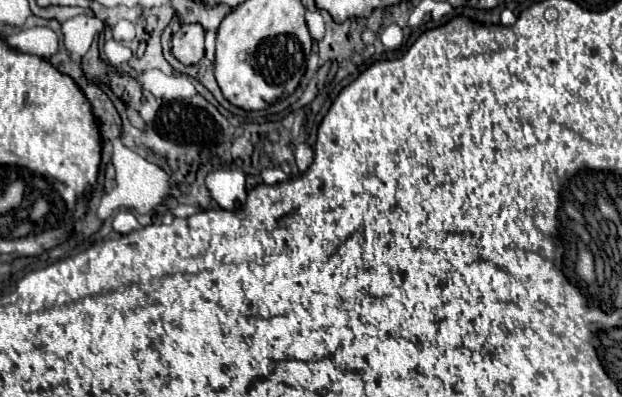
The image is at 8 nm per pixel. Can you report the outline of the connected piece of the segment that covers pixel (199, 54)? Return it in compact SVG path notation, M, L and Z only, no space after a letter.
M182 25L174 35L174 57L184 65L196 65L204 57L204 29L202 25Z

